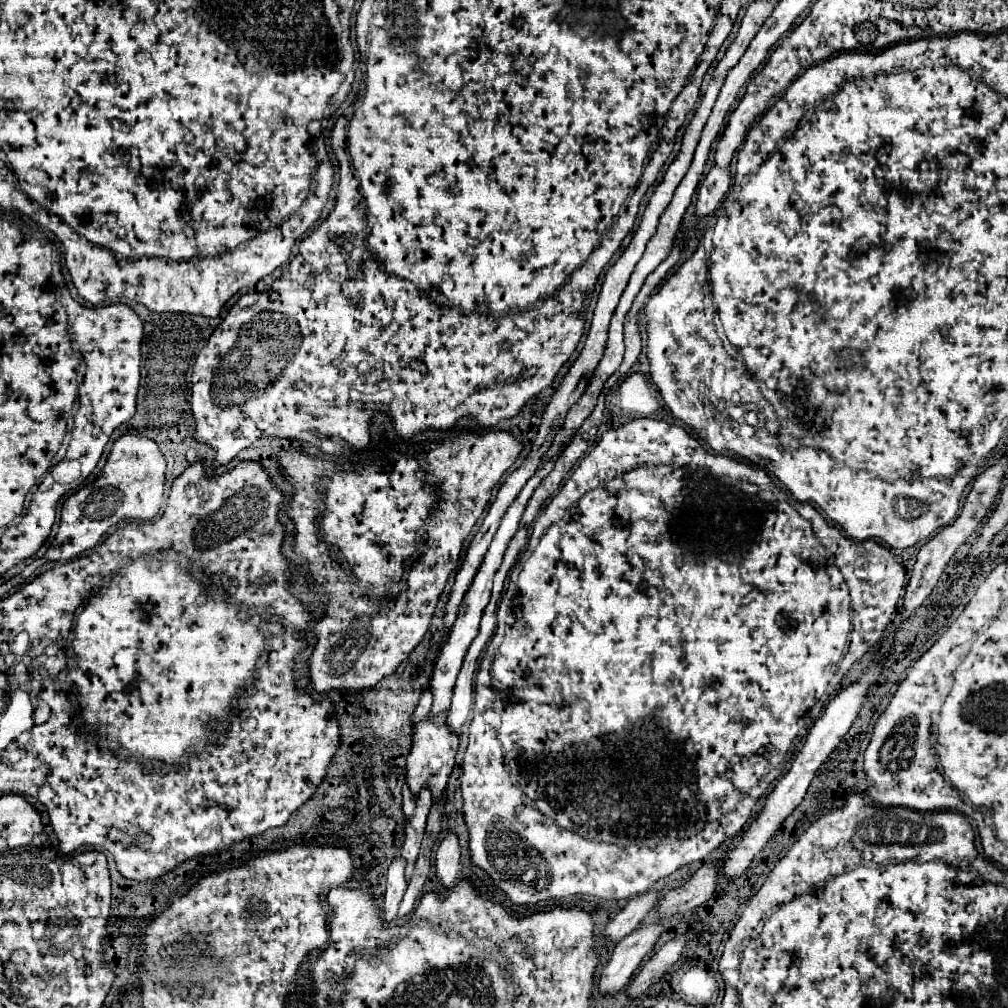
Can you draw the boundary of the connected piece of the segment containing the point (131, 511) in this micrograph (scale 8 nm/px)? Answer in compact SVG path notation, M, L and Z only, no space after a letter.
M121 435L111 447L109 459L103 467L103 475L97 477L93 483L83 485L79 491L65 499L59 533L55 537L55 543L49 547L45 559L75 559L83 551L93 549L99 539L117 523L125 519L153 519L161 509L161 499L165 491L165 467L167 461L155 441L139 435Z

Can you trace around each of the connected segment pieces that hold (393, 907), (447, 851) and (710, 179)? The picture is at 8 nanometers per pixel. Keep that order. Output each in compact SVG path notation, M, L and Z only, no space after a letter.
M393 859L393 863L389 865L389 871L387 871L387 887L385 887L383 905L381 905L381 915L387 923L395 919L405 889L407 889L405 861L403 859Z
M449 833L435 855L435 869L437 869L437 881L443 889L449 889L453 881L457 879L459 871L459 841L455 833Z
M711 167L711 171L705 175L705 179L699 187L699 195L697 195L697 203L695 203L695 217L701 219L705 215L711 215L723 201L729 187L731 187L729 169Z

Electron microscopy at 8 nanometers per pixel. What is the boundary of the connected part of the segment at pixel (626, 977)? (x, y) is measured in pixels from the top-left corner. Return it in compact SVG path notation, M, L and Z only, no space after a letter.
M653 923L653 925L645 925L633 931L631 935L627 935L625 941L621 941L615 947L609 963L603 967L597 991L601 995L613 995L621 991L631 981L641 959L653 949L661 933L663 933L661 923Z

